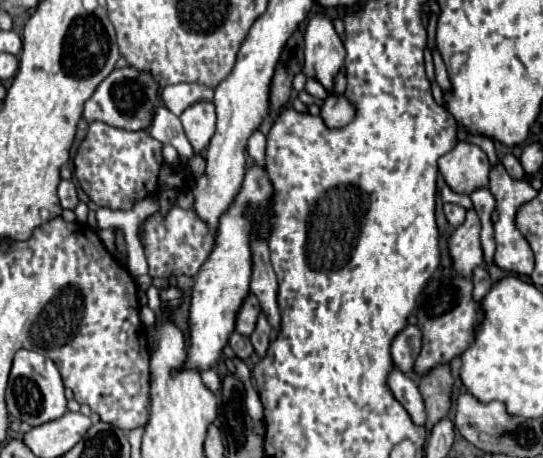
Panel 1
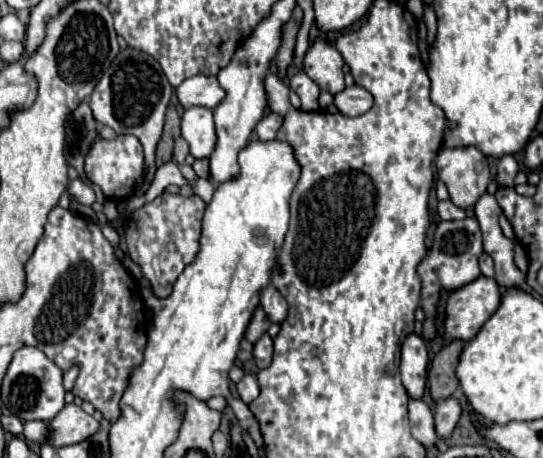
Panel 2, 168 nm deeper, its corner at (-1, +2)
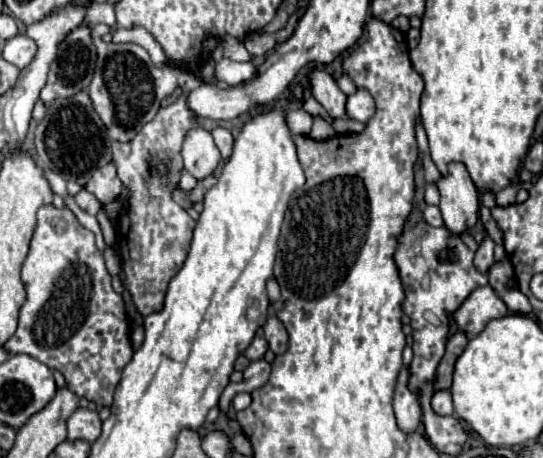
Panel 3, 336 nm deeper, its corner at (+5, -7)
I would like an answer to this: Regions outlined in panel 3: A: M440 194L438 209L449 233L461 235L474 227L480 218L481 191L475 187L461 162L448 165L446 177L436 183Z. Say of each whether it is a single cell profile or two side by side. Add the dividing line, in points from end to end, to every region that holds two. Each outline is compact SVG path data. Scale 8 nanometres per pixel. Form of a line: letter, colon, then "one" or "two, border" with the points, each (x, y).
A: one

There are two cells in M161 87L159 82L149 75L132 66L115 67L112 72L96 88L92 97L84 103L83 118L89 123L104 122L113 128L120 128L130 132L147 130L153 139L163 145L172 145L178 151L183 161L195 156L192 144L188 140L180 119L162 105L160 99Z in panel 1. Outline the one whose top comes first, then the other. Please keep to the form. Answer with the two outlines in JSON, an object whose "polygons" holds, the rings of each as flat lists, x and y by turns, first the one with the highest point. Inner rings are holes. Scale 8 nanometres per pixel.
{"polygons":[[[132,66,115,67,112,72,96,88,92,97,84,103,83,118,89,123,104,122,113,128,120,128,130,132,147,130,153,119,153,111,161,105,161,87,159,82,149,75]],[[157,105,147,131,153,139,160,141,163,145,172,145,183,161,195,156,179,117,170,112,167,106]]]}

